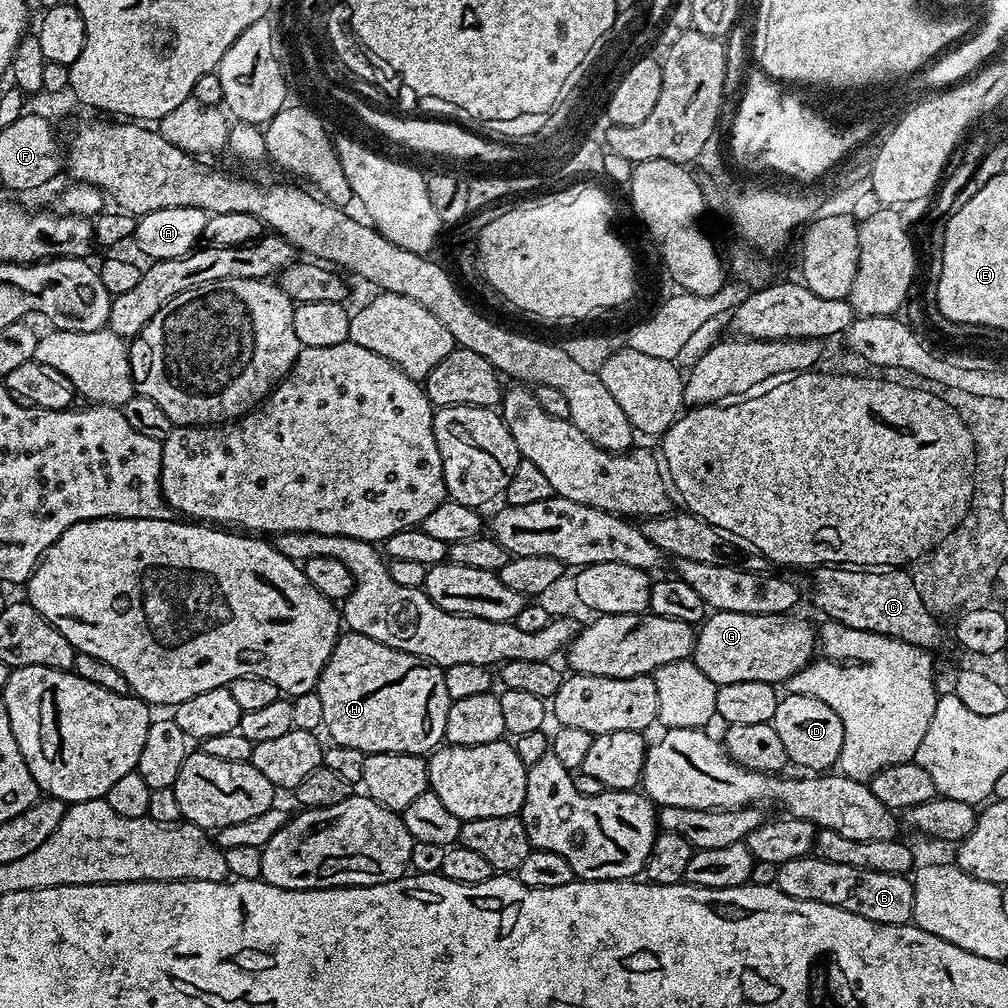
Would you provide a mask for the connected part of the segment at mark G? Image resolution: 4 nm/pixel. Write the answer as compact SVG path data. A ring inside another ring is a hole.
M713 611L699 625L690 659L698 666L701 676L717 686L730 682L783 685L798 670L812 663L818 648L817 629L794 617Z

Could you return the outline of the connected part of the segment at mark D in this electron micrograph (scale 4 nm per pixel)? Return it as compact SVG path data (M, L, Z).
M789 692L781 695L778 710L774 710L771 725L778 734L789 761L793 765L796 763L798 767L804 768L800 770L807 770L812 774L824 774L831 769L828 768L831 764L833 767L839 761L842 754L842 742L844 741L844 727L842 726L842 718L838 718L838 714L834 714L834 710L830 710L830 706L826 706L826 702L818 702L818 698L810 698L806 694Z

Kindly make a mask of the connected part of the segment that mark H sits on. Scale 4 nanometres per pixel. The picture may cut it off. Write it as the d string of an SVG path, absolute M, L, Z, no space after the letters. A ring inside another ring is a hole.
M345 631L336 641L314 691L322 698L323 727L332 735L331 743L353 747L365 754L405 752L424 756L441 747L446 730L449 698L446 694L444 669L414 654L392 649L364 634Z

